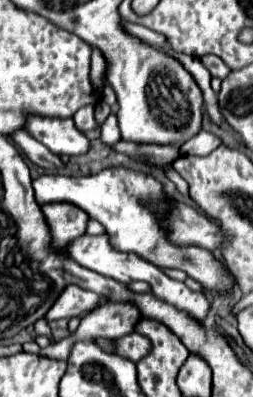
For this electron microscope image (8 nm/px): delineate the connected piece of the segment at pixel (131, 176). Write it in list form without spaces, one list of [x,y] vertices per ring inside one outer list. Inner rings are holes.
[[[104,169],[96,175],[88,177],[66,177],[66,175],[40,175],[32,181],[36,203],[46,205],[54,201],[74,203],[76,207],[84,209],[92,219],[100,221],[106,227],[110,245],[116,247],[116,251],[132,251],[150,263],[158,267],[176,267],[186,271],[192,279],[200,281],[208,291],[226,293],[232,285],[230,277],[222,271],[220,261],[212,257],[208,249],[202,247],[176,247],[166,241],[164,231],[158,227],[158,213],[164,211],[166,193],[162,191],[162,185],[144,173],[128,171],[128,169]],[[152,179],[152,185],[150,185]],[[146,203],[146,207],[142,205]]]

